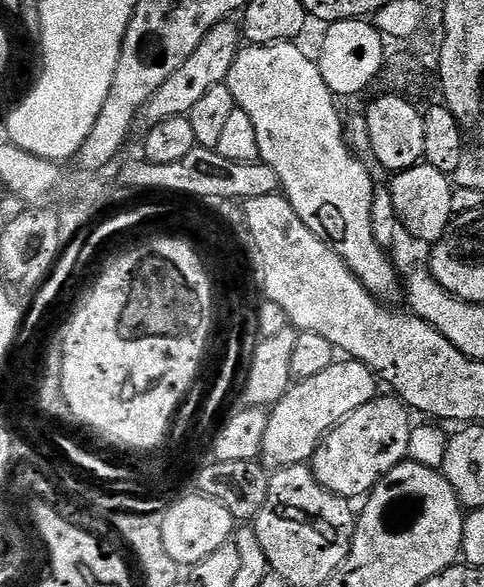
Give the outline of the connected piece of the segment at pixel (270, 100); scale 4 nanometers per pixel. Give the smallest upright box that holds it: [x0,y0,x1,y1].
[224,41,400,300]

